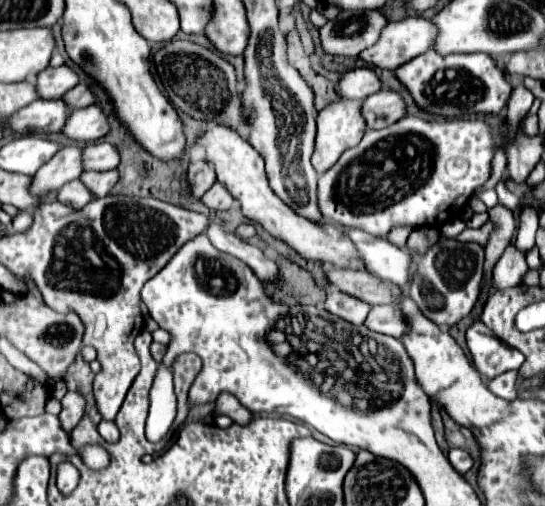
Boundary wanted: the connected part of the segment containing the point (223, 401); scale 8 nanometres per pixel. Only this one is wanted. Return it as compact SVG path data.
M220 393L218 395L218 399L216 399L216 411L214 413L228 415L236 423L246 423L248 419L252 419L252 413L246 407L242 407L240 401L232 393Z

